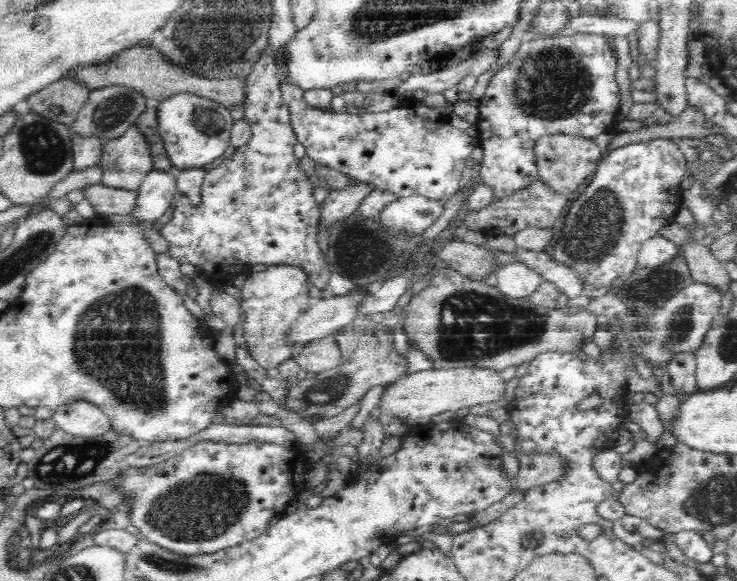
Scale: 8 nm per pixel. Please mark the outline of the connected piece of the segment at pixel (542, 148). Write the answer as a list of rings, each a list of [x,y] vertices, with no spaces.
[[[562,131],[540,138],[535,151],[540,179],[546,181],[552,189],[574,197],[595,172],[594,167],[601,158],[602,148],[593,137]]]

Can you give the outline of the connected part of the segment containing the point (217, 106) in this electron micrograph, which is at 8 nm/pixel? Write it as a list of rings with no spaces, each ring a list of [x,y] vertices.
[[[176,92],[156,103],[157,123],[168,157],[178,170],[184,167],[204,166],[231,150],[230,137],[235,120],[229,107],[194,92]]]

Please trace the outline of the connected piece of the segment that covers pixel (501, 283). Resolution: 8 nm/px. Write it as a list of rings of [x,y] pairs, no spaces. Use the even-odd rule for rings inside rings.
[[[524,262],[510,263],[497,276],[496,288],[512,298],[526,298],[542,284],[543,280]]]

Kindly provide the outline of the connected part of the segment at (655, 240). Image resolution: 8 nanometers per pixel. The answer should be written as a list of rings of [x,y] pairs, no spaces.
[[[656,235],[641,244],[636,268],[658,268],[666,262],[672,262],[678,258],[680,252],[678,244],[670,241],[666,237]]]

